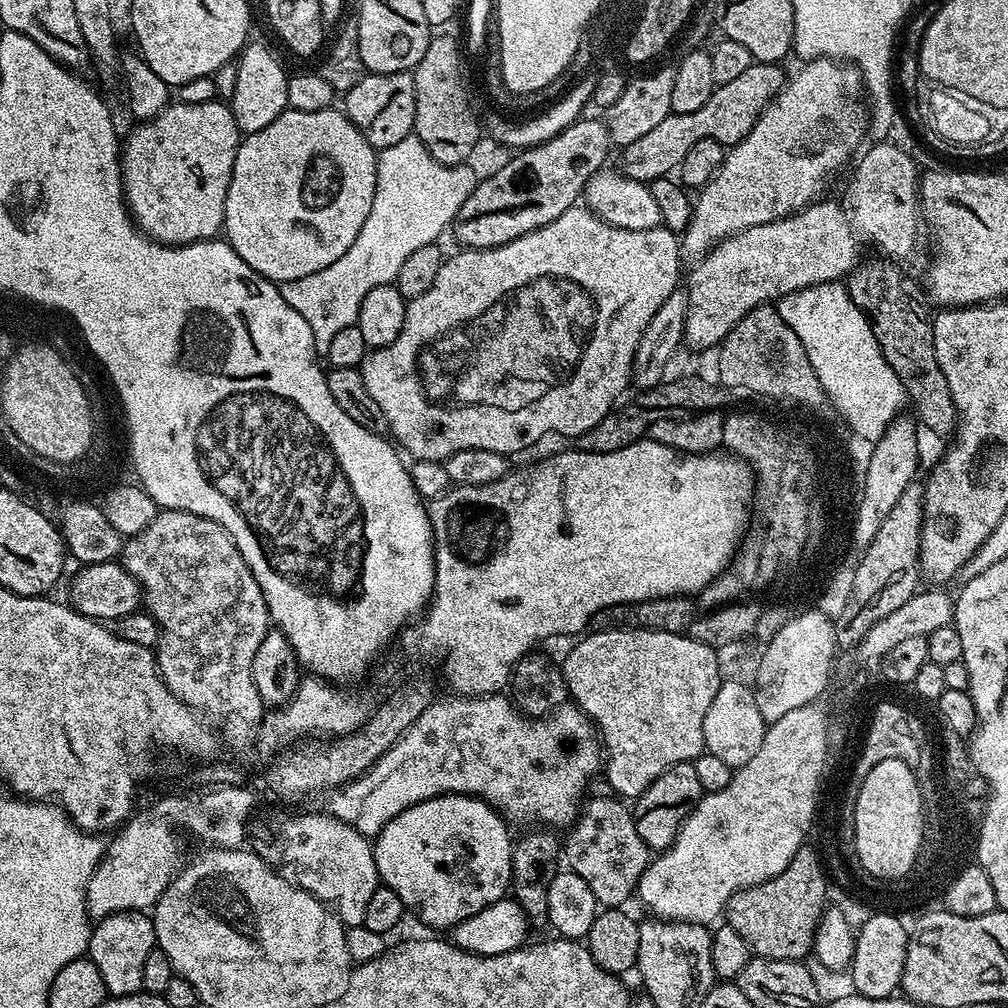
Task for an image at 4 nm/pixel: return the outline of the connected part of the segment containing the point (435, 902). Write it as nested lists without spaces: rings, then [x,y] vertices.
[[[459,794],[435,796],[433,800],[424,800],[421,804],[410,806],[406,810],[402,810],[402,814],[398,814],[390,822],[386,822],[386,826],[374,838],[372,853],[376,863],[376,873],[380,876],[380,884],[394,890],[394,894],[398,894],[398,898],[402,898],[405,909],[411,915],[413,912],[422,923],[429,924],[432,928],[451,930],[466,918],[478,914],[478,910],[482,910],[486,905],[505,899],[512,882],[512,846],[514,843],[514,836],[508,833],[507,827],[509,828],[509,825],[501,819],[496,809],[491,808],[485,800],[475,796],[461,796]]]

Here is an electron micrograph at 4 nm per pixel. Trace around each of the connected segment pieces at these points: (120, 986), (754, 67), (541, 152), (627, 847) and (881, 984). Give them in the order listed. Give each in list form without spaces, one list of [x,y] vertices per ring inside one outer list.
[[[147,911],[143,912],[119,912],[110,914],[104,919],[95,921],[90,942],[88,943],[87,959],[98,966],[98,974],[102,974],[102,982],[106,986],[108,996],[134,996],[142,989],[142,966],[146,963],[150,950],[156,947],[156,931],[152,925],[151,915]]]
[[[753,62],[739,78],[716,85],[710,98],[706,98],[706,103],[698,106],[698,110],[690,110],[690,114],[672,111],[669,116],[662,118],[662,122],[658,122],[658,126],[652,127],[647,134],[642,134],[642,138],[623,145],[621,152],[624,153],[620,156],[619,171],[638,182],[648,184],[663,176],[672,176],[688,151],[702,138],[710,138],[725,146],[734,145],[746,138],[754,122],[758,122],[763,114],[764,107],[780,93],[786,83],[786,72],[784,76],[780,67],[779,63]]]
[[[577,119],[549,141],[517,151],[502,170],[481,179],[451,225],[457,245],[497,248],[566,214],[583,197],[589,178],[607,165],[608,148],[613,147],[607,123],[586,119]]]
[[[615,795],[596,796],[585,799],[580,815],[577,816],[575,824],[567,829],[566,835],[562,840],[562,860],[567,871],[578,874],[578,878],[584,879],[590,890],[594,893],[597,905],[604,908],[620,908],[628,899],[633,899],[634,893],[637,891],[640,878],[647,870],[650,863],[650,850],[646,846],[646,842],[642,842],[641,836],[638,834],[638,826],[636,818],[631,807],[628,808],[623,799],[617,798]]]
[[[876,910],[876,913],[855,933],[856,945],[850,965],[852,984],[859,995],[875,1000],[886,1000],[893,995],[892,991],[900,988],[902,970],[906,966],[909,929],[904,929],[905,921],[888,912]]]

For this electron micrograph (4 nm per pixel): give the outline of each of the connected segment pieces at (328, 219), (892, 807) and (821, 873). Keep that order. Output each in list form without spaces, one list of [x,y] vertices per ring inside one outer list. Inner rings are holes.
[[[336,106],[326,110],[286,110],[281,116],[274,118],[270,126],[262,126],[262,130],[247,133],[241,139],[236,151],[232,181],[226,190],[226,210],[222,232],[228,244],[236,251],[238,258],[242,258],[246,266],[250,266],[250,270],[273,282],[301,280],[306,278],[306,274],[318,274],[318,270],[326,270],[326,266],[331,264],[339,265],[342,254],[354,248],[354,238],[358,238],[358,230],[362,230],[362,222],[366,222],[366,217],[370,215],[370,205],[374,202],[374,190],[378,182],[377,155],[377,149],[373,148],[370,142],[366,142],[358,126],[354,126],[354,122],[350,122],[350,118]]]
[[[898,758],[878,762],[862,782],[854,810],[857,854],[866,869],[880,872],[879,878],[894,879],[903,867],[912,864],[914,841],[920,840],[920,806],[925,802],[914,799],[919,793],[913,765]]]
[[[811,846],[802,847],[782,874],[735,892],[728,900],[726,922],[742,934],[746,946],[757,957],[803,961],[804,955],[813,951],[815,934],[829,903],[828,886],[830,880],[821,853],[816,853]]]

